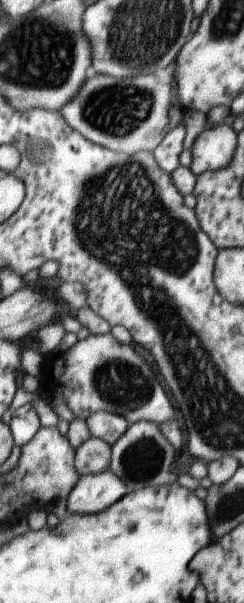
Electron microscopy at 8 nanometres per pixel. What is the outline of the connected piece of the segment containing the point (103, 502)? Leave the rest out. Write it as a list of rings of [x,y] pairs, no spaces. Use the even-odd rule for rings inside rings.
[[[106,471],[100,473],[89,473],[79,476],[76,486],[69,493],[69,496],[64,500],[65,510],[68,514],[92,515],[98,512],[105,511],[114,503],[117,503],[128,490],[125,489],[125,484],[116,476],[116,474]]]

